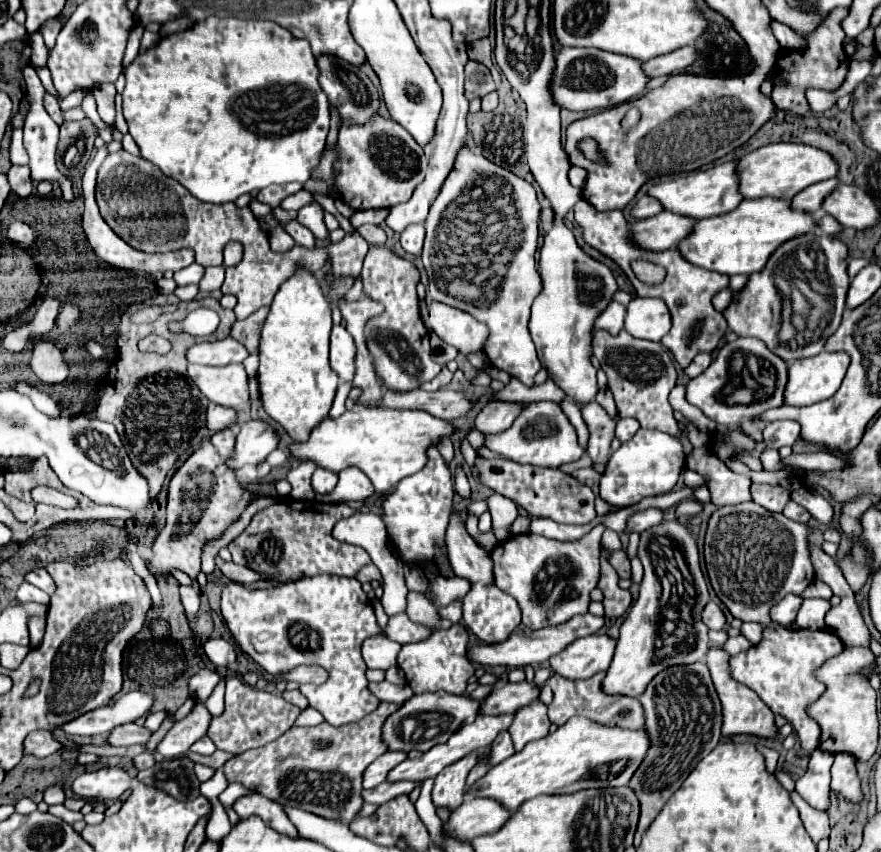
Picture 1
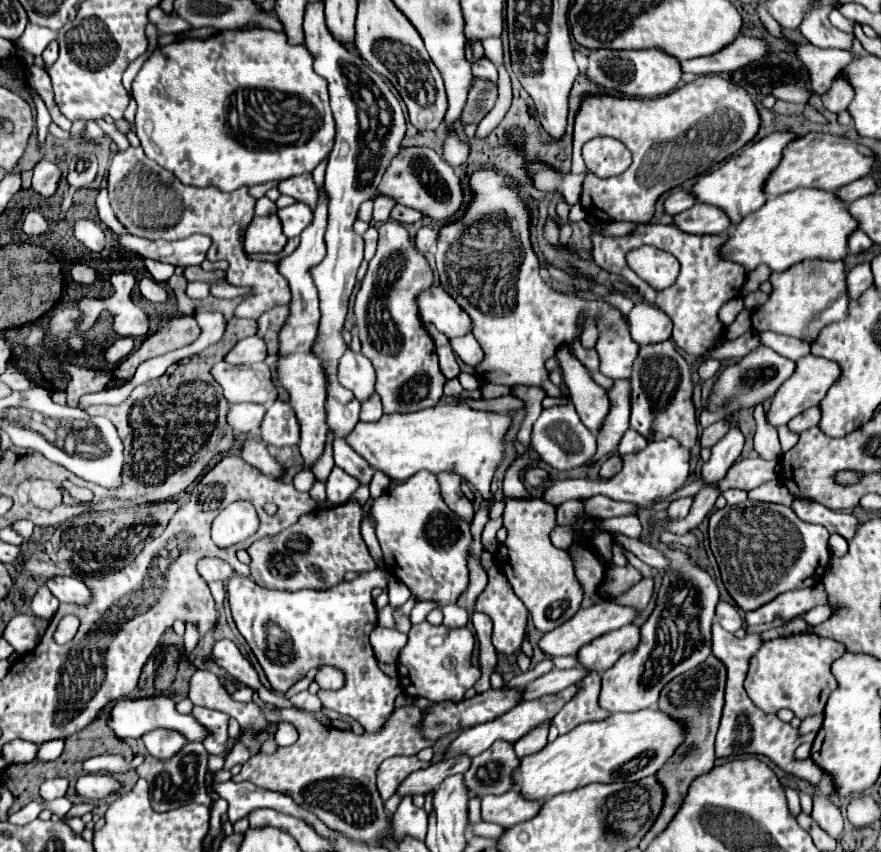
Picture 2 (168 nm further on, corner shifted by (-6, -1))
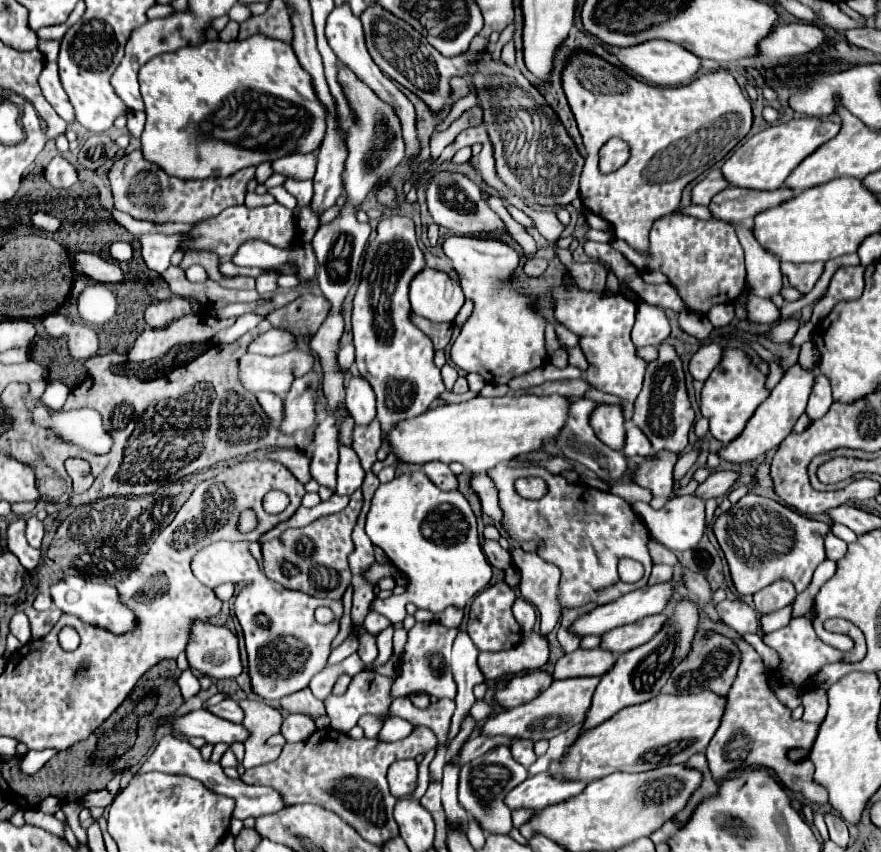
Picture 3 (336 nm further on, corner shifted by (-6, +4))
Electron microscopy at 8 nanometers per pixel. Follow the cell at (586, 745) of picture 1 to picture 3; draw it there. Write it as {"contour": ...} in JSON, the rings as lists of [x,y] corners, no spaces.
{"contour":[[[714,691],[666,695],[658,693],[642,705],[632,705],[618,711],[612,719],[596,729],[584,731],[570,747],[568,753],[550,765],[550,773],[560,779],[594,781],[618,771],[640,773],[662,765],[686,763],[692,755],[706,751],[710,739],[720,727],[726,707],[726,697]]]}

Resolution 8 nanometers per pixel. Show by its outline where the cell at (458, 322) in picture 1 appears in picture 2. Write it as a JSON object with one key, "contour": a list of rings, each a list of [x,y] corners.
{"contour":[[[434,286],[428,292],[420,294],[418,310],[422,322],[434,324],[442,334],[448,336],[448,340],[472,332],[470,316],[442,288]]]}

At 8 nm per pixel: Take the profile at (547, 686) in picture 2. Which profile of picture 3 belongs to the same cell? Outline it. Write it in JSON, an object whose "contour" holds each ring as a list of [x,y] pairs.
{"contour":[[[576,649],[574,653],[564,655],[558,659],[554,667],[554,679],[568,679],[568,677],[592,677],[604,675],[612,669],[616,655],[608,649]]]}

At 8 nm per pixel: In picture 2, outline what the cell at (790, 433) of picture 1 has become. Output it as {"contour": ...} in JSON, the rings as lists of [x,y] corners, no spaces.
{"contour":[[[814,406],[814,408],[804,410],[800,416],[792,418],[786,426],[788,426],[788,430],[790,430],[790,432],[800,434],[800,432],[804,432],[804,430],[808,430],[808,428],[816,426],[816,424],[818,424],[818,420],[820,420],[820,410],[818,410],[818,406]]]}

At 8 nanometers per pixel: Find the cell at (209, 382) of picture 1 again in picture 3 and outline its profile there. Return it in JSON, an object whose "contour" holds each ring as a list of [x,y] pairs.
{"contour":[[[300,349],[276,357],[248,353],[240,359],[240,381],[248,391],[272,391],[284,397],[290,391],[292,381],[308,373],[312,365],[312,353]]]}

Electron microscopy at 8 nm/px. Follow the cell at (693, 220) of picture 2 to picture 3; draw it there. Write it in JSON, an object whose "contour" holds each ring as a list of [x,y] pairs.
{"contour":[[[730,185],[726,191],[720,191],[708,207],[716,219],[732,221],[732,223],[748,223],[760,211],[766,211],[768,207],[776,207],[792,197],[794,191],[788,187],[780,187],[776,191],[748,191]]]}

